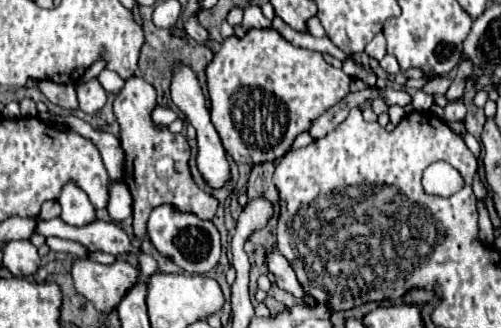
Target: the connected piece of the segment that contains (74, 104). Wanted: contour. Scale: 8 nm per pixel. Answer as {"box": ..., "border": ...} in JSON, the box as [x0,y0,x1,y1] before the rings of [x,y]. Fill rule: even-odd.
{"box":[36,81,78,109],"border":[[[38,81],[36,85],[44,97],[54,103],[54,105],[60,105],[64,109],[78,109],[78,99],[76,99],[76,89],[74,85],[58,85],[54,81]]]}

